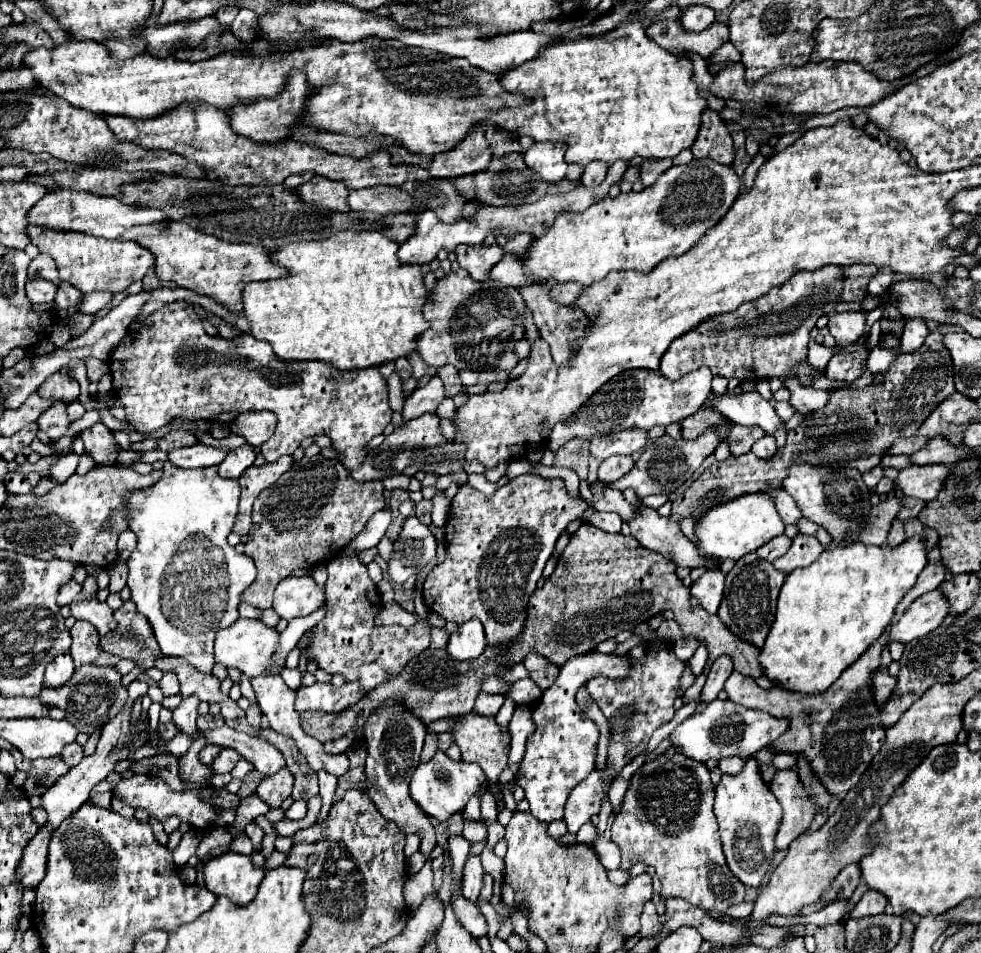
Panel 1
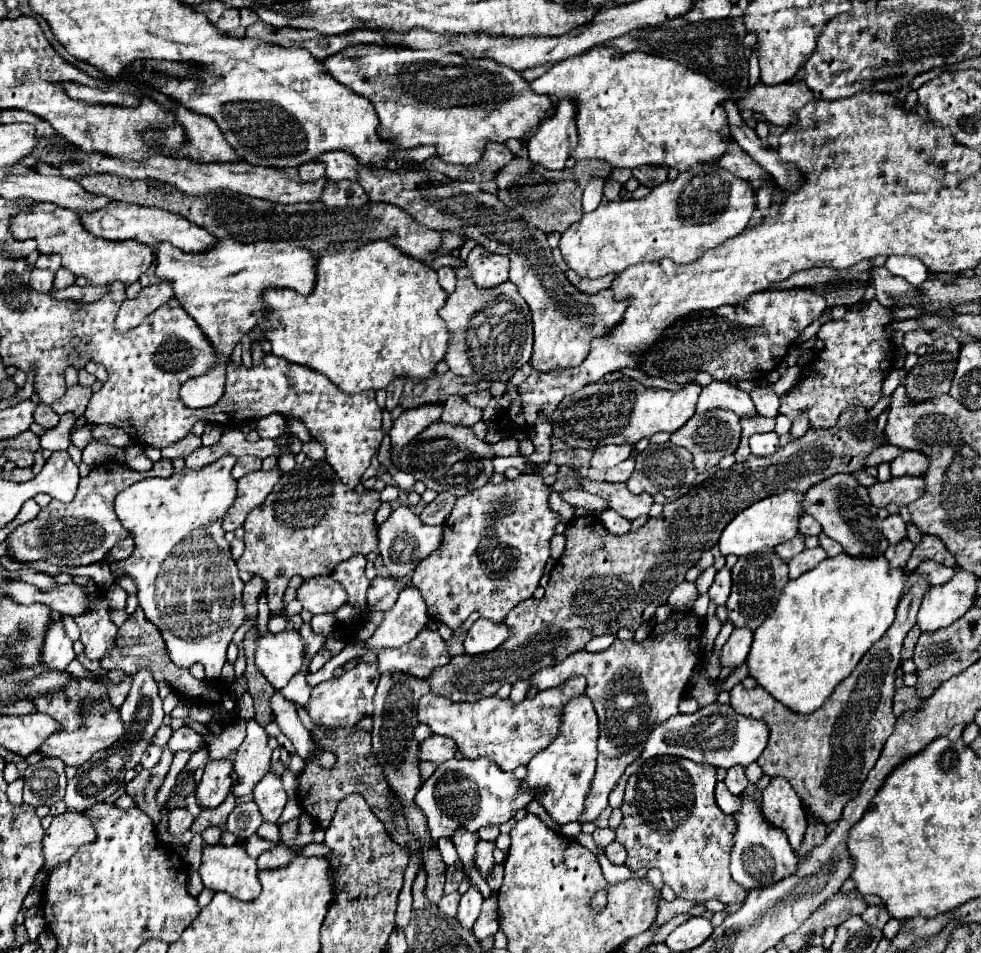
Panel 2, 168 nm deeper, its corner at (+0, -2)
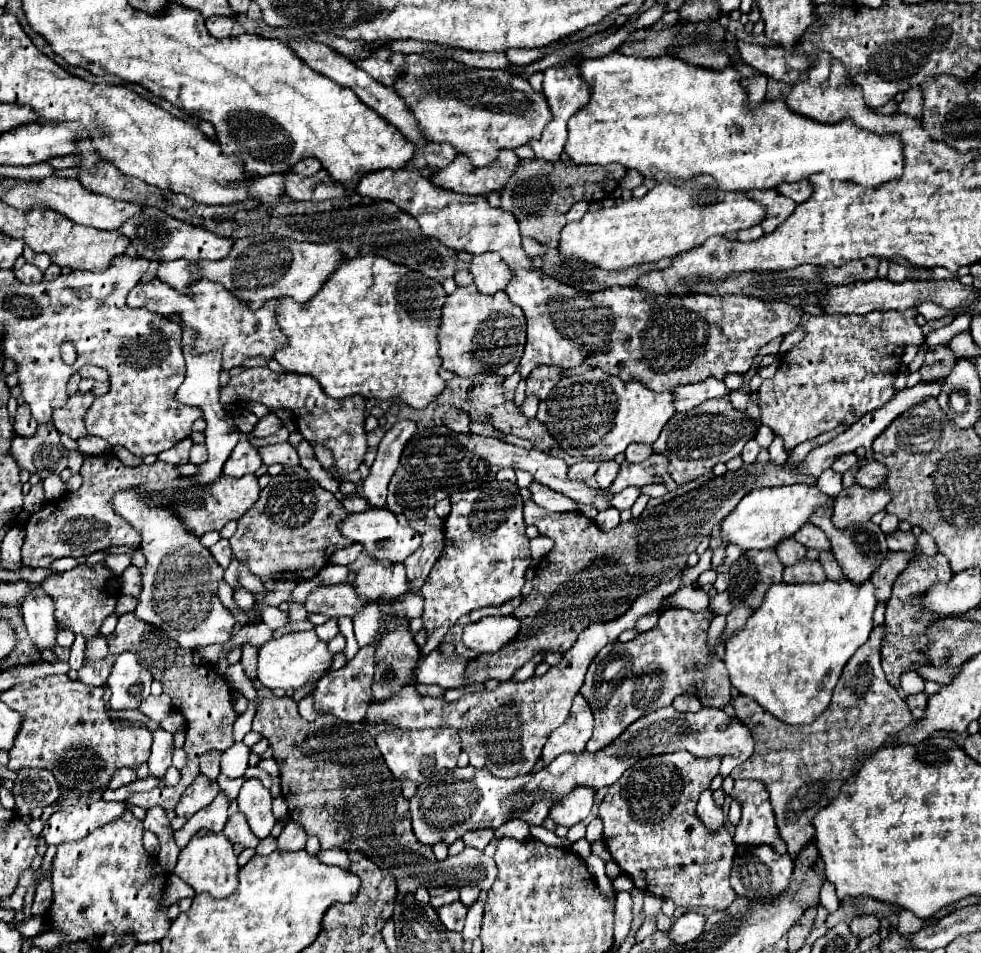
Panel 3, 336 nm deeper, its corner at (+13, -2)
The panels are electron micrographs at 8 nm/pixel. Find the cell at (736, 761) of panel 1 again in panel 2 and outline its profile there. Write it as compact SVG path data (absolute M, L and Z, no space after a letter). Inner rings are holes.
M733 766L727 770L727 778L725 778L725 784L727 788L733 792L733 794L741 794L745 788L747 788L747 778L745 778L745 772L741 766Z

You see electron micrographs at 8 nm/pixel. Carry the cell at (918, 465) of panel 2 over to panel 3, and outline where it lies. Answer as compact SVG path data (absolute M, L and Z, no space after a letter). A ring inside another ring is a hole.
M872 462L872 464L866 464L858 470L856 474L856 482L860 486L866 486L866 488L878 488L880 484L884 484L888 478L888 470L886 466L882 466L880 462Z

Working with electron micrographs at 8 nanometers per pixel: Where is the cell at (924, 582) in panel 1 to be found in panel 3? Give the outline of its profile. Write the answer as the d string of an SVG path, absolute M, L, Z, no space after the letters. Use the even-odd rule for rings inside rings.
M878 624L868 642L862 644L850 662L844 666L842 678L834 688L832 702L824 714L812 724L786 724L762 710L754 698L736 696L730 704L752 732L756 750L746 764L732 770L732 778L762 780L770 792L770 802L776 814L782 840L788 844L788 854L796 856L800 848L814 838L812 818L834 800L844 782L848 782L864 764L868 754L878 750L888 736L910 726L914 720L906 702L894 686L886 682L882 662L882 638L886 624Z

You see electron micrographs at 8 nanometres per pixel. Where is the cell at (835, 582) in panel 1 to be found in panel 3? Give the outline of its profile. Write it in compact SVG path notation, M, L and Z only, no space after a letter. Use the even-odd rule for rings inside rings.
M842 578L840 582L808 582L770 586L762 606L748 618L746 626L726 644L726 668L732 686L746 696L752 696L764 710L786 724L810 724L830 704L832 690L850 656L868 640L872 630L872 616L876 608L874 584L866 580L862 586Z

